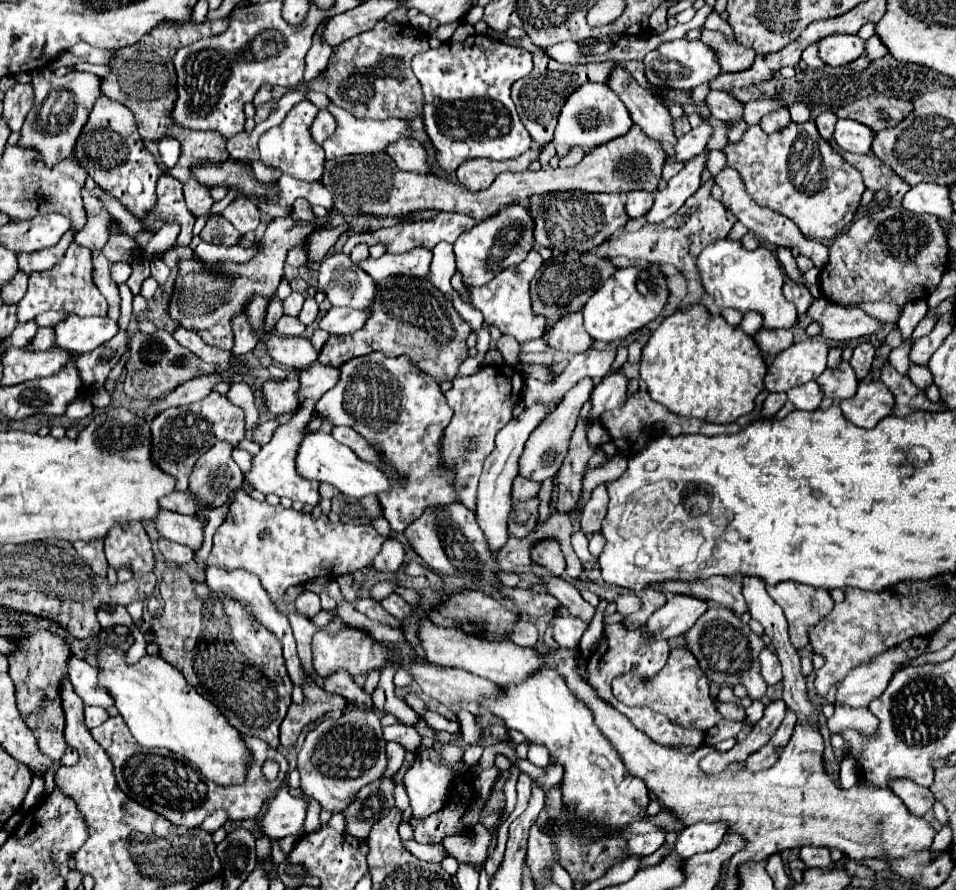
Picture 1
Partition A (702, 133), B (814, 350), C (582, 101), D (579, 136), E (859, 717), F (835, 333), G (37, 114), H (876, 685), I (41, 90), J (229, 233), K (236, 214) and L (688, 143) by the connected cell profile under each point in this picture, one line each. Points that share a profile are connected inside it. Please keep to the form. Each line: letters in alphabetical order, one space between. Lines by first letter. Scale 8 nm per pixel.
A L
B
C D
E
F
G I
H
J
K

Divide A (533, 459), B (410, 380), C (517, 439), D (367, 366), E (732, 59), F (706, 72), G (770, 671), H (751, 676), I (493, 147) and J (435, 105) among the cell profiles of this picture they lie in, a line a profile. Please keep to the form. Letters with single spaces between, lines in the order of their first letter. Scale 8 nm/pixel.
A
B D
C
E
F
G
H
I J

